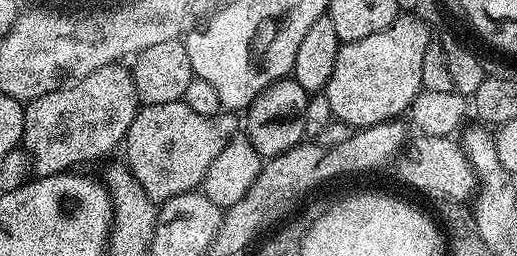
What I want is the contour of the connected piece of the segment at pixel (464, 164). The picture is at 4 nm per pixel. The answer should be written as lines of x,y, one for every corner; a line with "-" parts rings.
417,135
406,144
396,158
397,173
413,189
438,197
441,203
465,203
478,192
479,180
472,162
469,161
460,140
453,137
426,137

